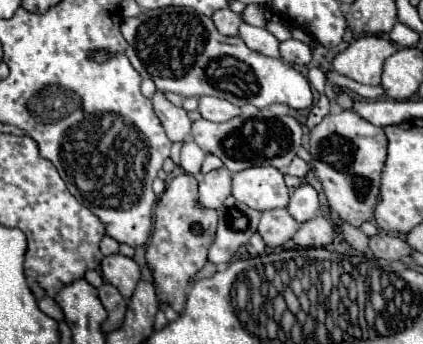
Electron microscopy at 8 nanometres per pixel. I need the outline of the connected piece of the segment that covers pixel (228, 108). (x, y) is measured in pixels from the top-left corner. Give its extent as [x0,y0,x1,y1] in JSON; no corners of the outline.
[199,97,241,121]

